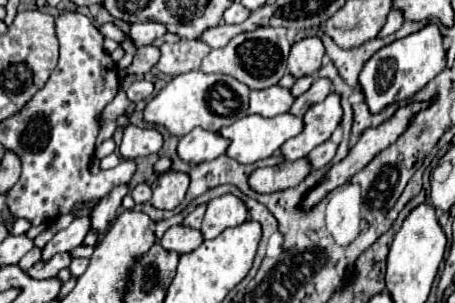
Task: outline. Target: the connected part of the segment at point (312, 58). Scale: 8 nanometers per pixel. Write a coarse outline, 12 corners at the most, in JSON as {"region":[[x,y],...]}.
{"region":[[318,37],[292,45],[288,71],[294,79],[316,75],[324,59]]}

